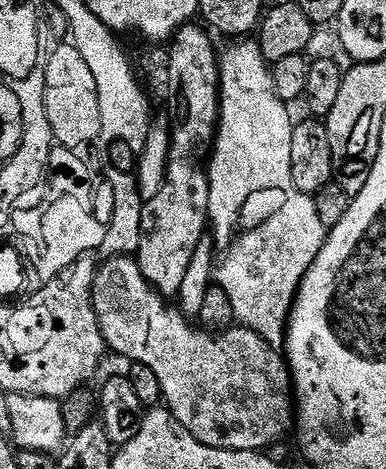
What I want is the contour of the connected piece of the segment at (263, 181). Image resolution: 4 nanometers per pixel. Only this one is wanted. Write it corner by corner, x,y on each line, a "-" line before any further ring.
245,38
240,42
233,42
226,52
222,51
219,56
219,67
221,79
219,81
219,99
221,101
221,114
217,121
217,135
213,142
211,155
207,160
207,171
209,174
209,222
211,225
211,239
215,259
213,262
213,279
216,287
222,288
231,298
231,310
233,319
242,328
250,328
263,337
263,339
278,350
285,347
285,333
289,327
289,315
293,313
293,304
297,301
297,291
319,250
325,245
327,230
323,222
319,222
319,214
315,210
313,197
303,194
295,186
291,178
291,134
293,133
294,117
285,116
286,101
278,100
277,91
273,85
273,74
270,61
266,60
261,53
261,47
256,39

